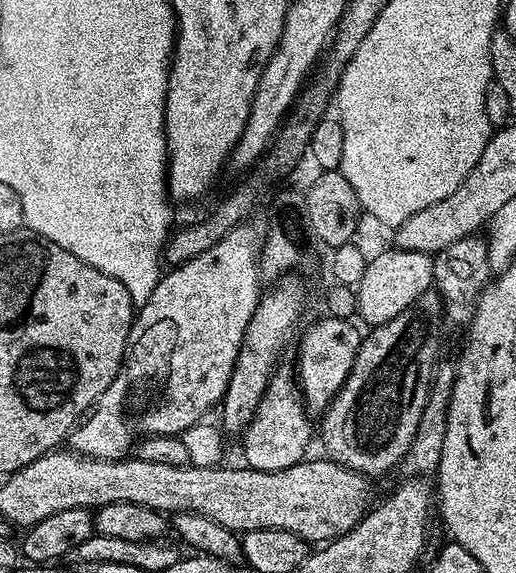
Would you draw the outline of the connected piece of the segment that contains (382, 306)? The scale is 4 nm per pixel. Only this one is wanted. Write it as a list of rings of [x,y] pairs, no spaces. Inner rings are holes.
[[[395,246],[389,248],[389,252],[380,252],[369,259],[362,274],[362,282],[354,289],[356,308],[368,326],[385,324],[398,318],[402,310],[416,303],[423,292],[433,287],[432,256],[429,253],[402,250]]]

